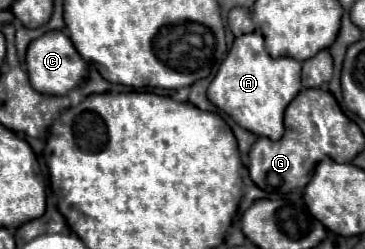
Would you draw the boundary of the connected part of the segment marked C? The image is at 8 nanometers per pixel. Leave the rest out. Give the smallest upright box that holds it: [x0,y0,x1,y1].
[25,31,85,95]

